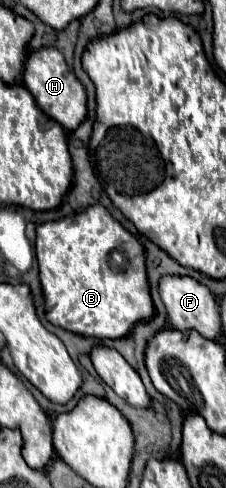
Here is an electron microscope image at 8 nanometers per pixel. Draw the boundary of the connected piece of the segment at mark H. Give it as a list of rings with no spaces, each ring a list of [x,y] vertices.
[[[41,48],[29,54],[25,62],[25,72],[23,72],[23,82],[27,90],[33,94],[37,100],[37,106],[53,120],[57,120],[65,130],[77,128],[85,116],[87,116],[87,92],[85,86],[77,80],[73,70],[67,66],[65,58],[57,48]]]

